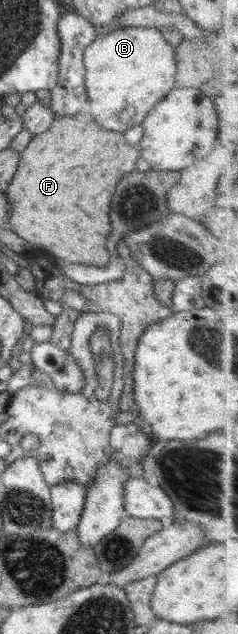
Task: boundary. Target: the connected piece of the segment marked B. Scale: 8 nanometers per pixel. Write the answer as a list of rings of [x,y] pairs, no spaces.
[[[112,27],[109,30],[100,31],[99,36],[92,44],[83,50],[83,63],[85,66],[85,89],[89,100],[91,117],[106,130],[112,132],[124,132],[132,128],[134,124],[140,124],[152,106],[160,102],[168,94],[176,83],[176,56],[175,47],[170,45],[167,37],[156,28],[144,27]]]

